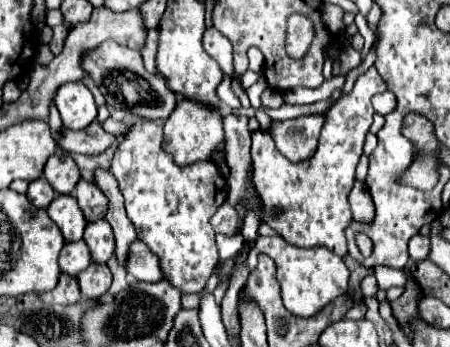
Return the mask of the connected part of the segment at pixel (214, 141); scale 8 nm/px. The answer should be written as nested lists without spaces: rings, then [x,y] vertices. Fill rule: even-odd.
[[[180,98],[172,116],[164,124],[164,150],[170,152],[176,164],[180,166],[186,166],[198,160],[210,160],[212,150],[220,146],[222,140],[224,140],[224,132],[222,132],[220,110],[206,106],[202,102],[196,102],[196,100]]]

